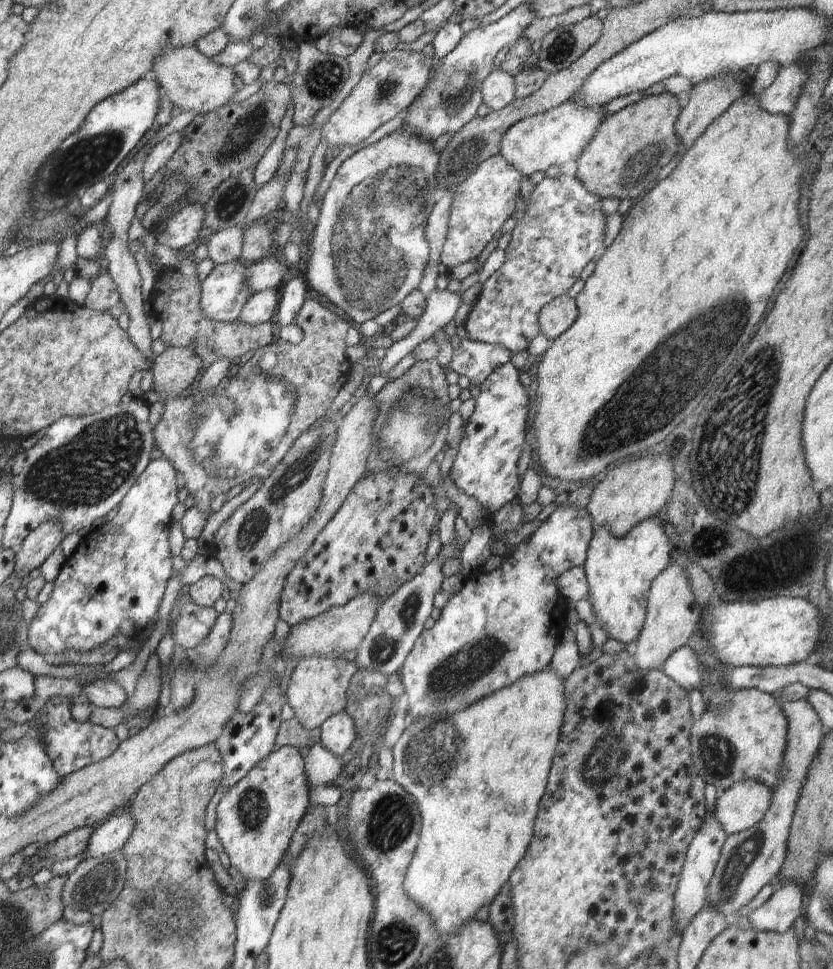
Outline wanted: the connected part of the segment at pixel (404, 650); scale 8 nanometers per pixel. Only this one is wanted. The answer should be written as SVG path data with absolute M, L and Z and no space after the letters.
M456 506L458 516L455 519L456 534L452 544L442 545L440 552L431 562L425 563L420 574L417 574L412 580L404 583L398 590L394 591L378 607L376 616L369 626L368 634L364 637L362 644L357 648L358 654L354 661L362 668L372 669L394 678L397 676L403 662L412 650L416 639L424 630L424 622L430 618L430 612L434 610L434 596L441 592L442 580L444 576L441 573L441 566L444 561L449 559L458 559L460 551L464 548L471 535L471 529L466 521L460 516L460 508Z

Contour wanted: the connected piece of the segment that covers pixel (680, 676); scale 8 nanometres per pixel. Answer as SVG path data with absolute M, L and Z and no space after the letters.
M680 647L670 654L661 666L666 676L677 682L687 691L697 688L701 690L701 678L707 671L698 660L697 654L690 647Z

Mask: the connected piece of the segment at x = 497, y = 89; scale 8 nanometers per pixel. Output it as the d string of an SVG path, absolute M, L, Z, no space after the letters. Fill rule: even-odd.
M495 68L483 82L481 93L486 106L494 111L502 110L515 98L515 80L513 76Z

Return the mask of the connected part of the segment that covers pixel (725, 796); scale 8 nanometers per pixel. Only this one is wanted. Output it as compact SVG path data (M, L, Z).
M752 779L734 783L719 793L715 817L727 835L733 835L758 824L770 808L772 790Z

